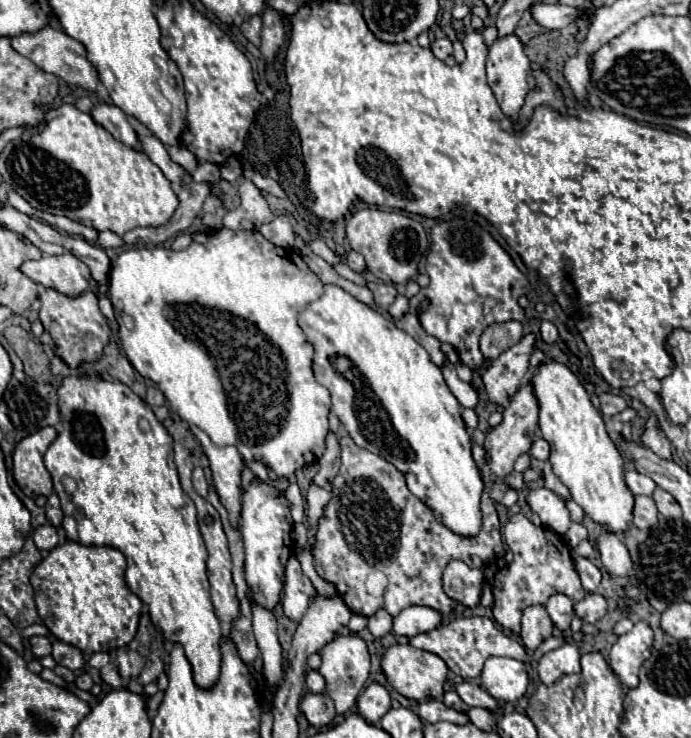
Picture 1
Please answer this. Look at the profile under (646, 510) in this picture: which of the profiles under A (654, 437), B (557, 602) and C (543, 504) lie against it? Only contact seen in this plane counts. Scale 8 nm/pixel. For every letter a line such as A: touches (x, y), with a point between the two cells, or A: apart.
A: apart
B: apart
C: apart

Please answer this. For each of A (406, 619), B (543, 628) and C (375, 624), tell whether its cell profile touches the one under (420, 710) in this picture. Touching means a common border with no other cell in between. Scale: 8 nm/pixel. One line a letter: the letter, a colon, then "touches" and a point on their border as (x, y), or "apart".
A: apart
B: apart
C: apart

